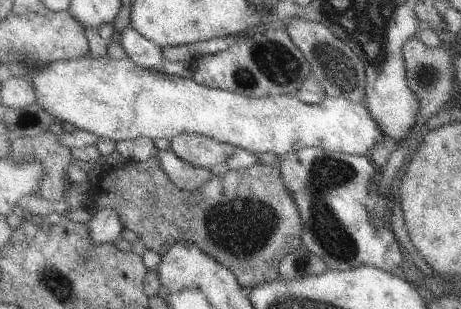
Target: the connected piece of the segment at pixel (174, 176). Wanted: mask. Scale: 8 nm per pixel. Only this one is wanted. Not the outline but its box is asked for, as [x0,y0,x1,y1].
[155,150,214,191]

